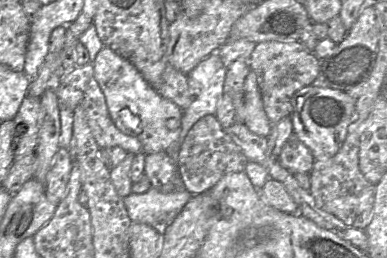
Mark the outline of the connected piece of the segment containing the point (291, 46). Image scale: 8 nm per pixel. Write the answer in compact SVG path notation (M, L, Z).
M265 41L256 45L249 66L256 75L264 109L273 126L292 115L293 98L298 91L313 84L320 71L320 59L300 41Z

